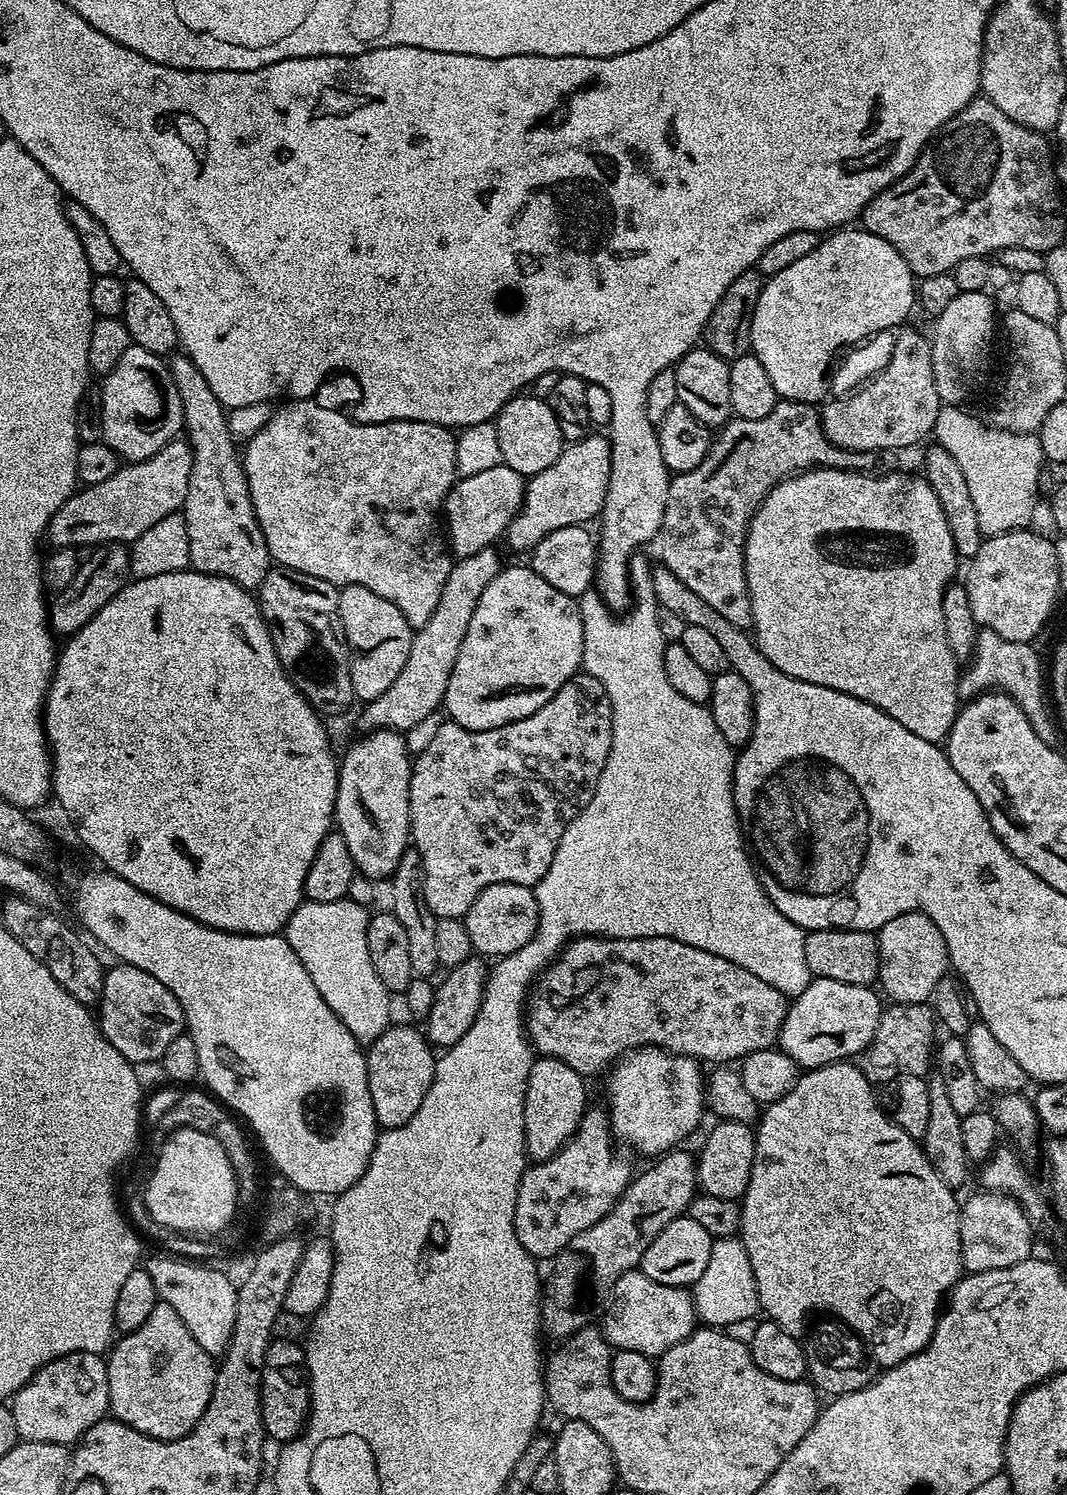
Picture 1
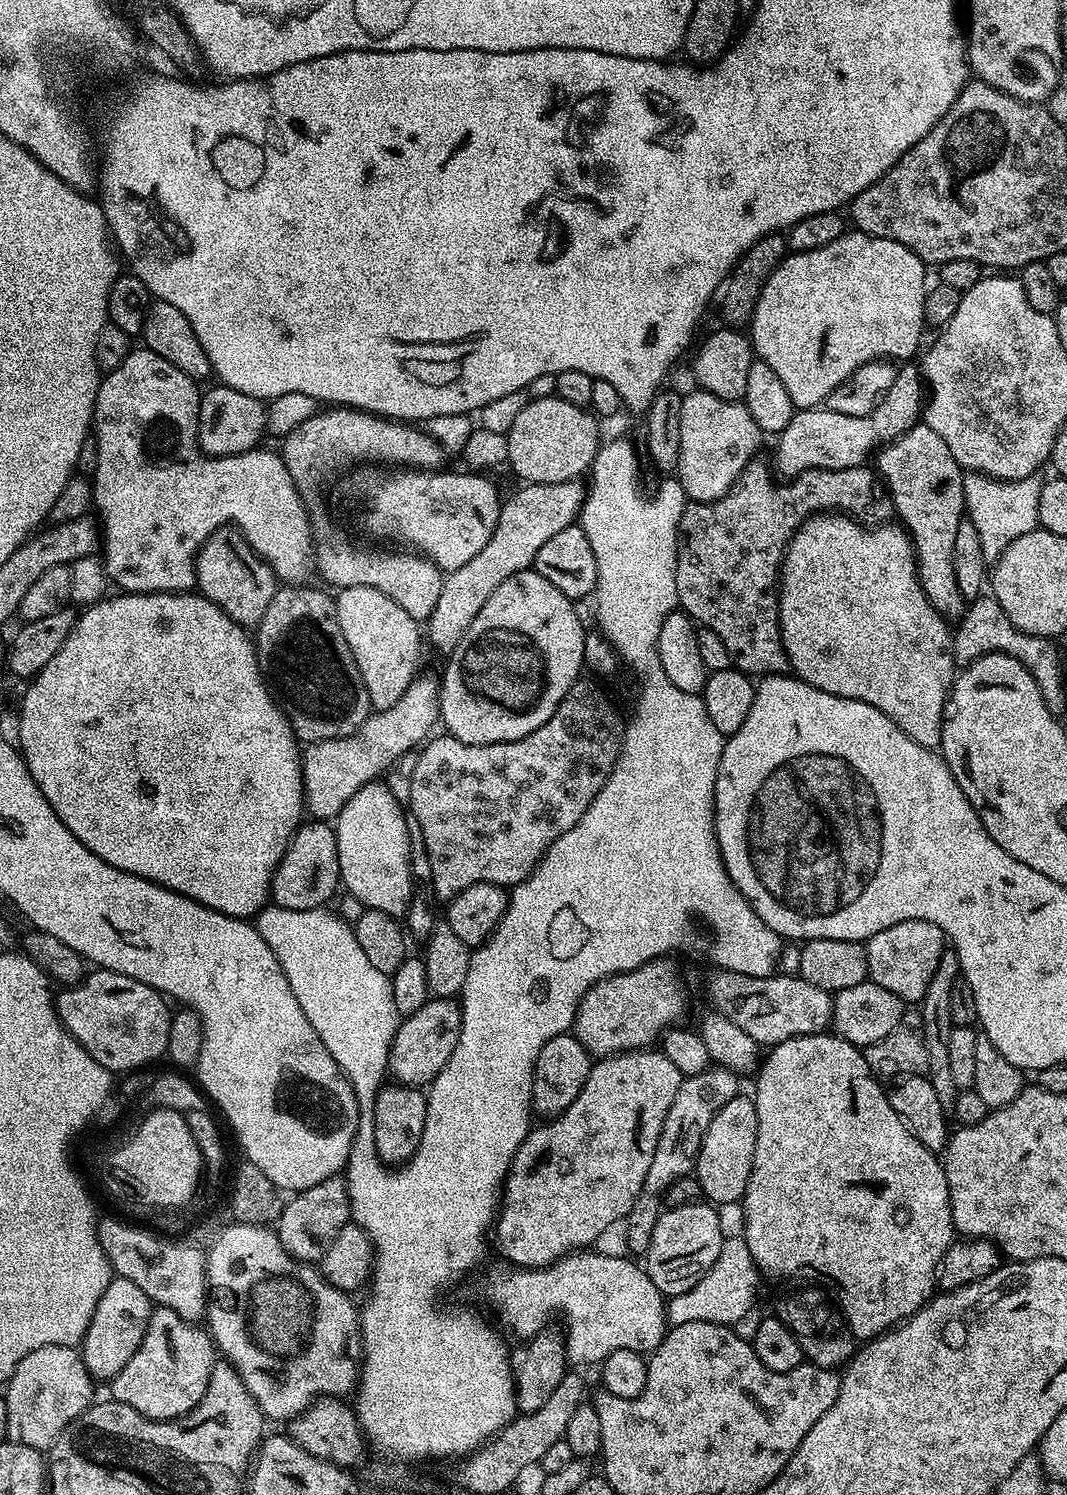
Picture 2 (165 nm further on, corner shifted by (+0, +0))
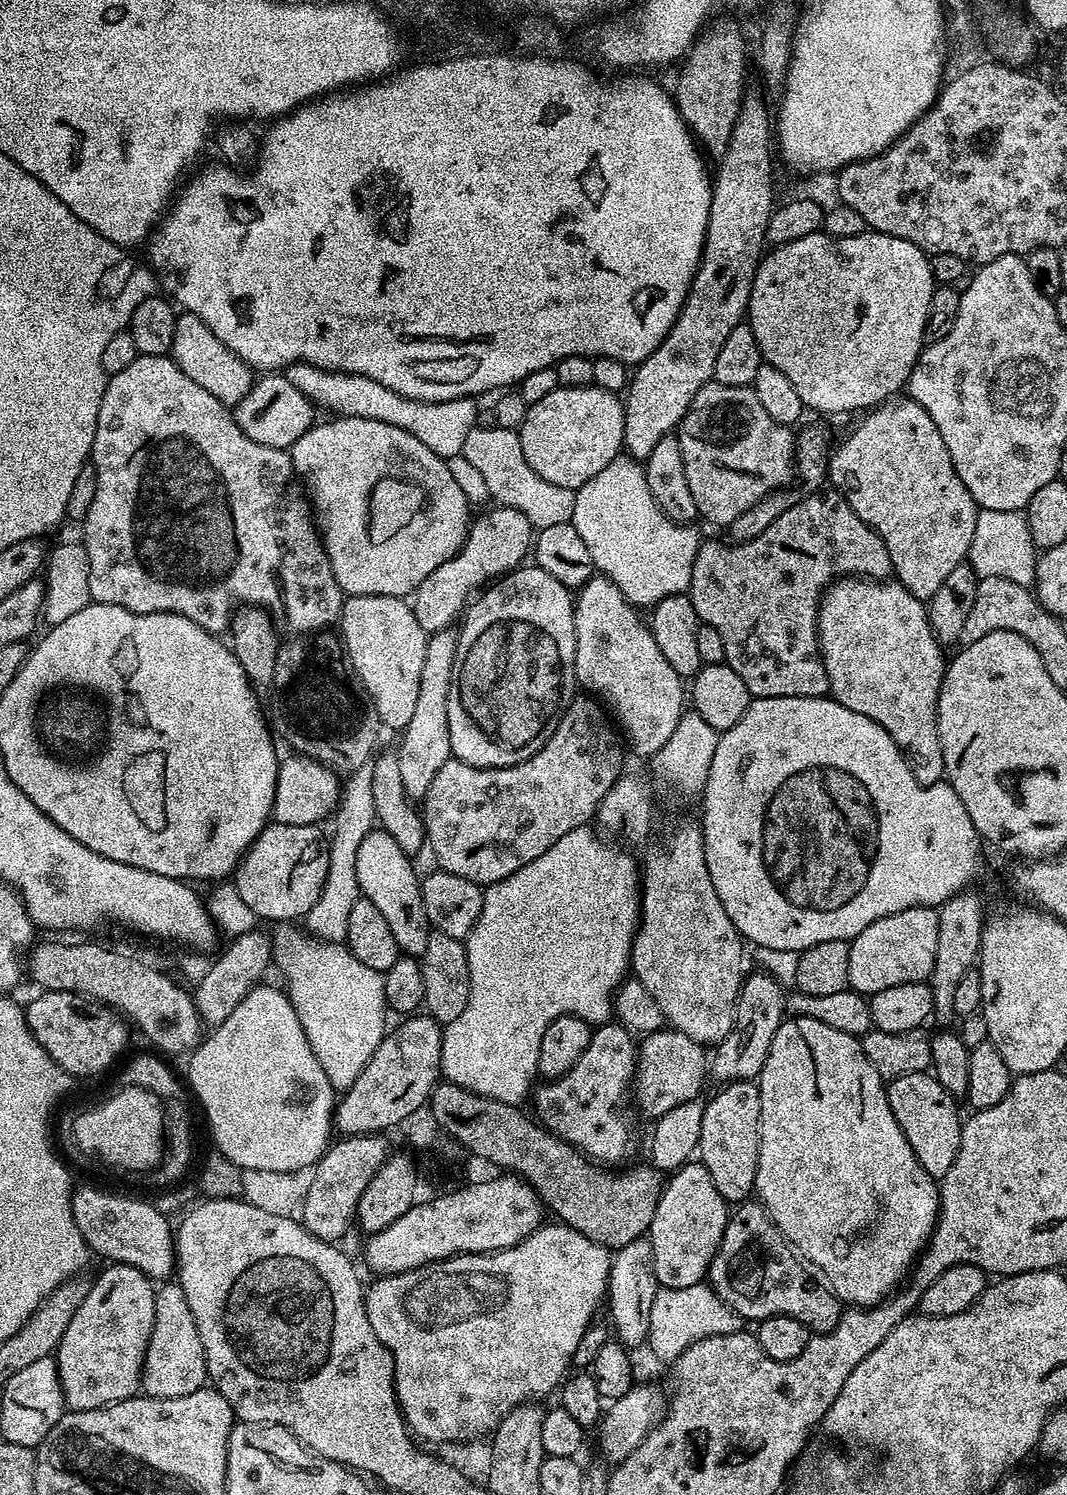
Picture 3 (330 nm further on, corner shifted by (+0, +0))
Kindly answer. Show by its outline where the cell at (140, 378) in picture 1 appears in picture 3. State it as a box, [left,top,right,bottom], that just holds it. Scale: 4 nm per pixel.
[82,354,346,634]

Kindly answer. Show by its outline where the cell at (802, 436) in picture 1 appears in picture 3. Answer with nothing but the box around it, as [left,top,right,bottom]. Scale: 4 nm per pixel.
[686,490,893,698]

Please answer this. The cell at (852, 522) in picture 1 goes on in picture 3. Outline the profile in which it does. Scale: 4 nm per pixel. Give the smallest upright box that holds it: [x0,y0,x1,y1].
[816,576,946,786]

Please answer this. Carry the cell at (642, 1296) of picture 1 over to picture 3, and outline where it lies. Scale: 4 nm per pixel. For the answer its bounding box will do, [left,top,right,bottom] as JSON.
[364,1222,610,1446]

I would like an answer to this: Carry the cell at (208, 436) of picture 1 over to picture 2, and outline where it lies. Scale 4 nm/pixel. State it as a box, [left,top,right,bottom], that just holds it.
[196,526,278,630]

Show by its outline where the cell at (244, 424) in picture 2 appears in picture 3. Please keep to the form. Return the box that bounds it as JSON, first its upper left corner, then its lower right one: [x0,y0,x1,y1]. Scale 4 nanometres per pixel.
[234,374,318,450]

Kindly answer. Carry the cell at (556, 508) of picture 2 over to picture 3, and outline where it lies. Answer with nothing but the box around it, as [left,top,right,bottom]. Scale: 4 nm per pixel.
[396,628,458,802]

